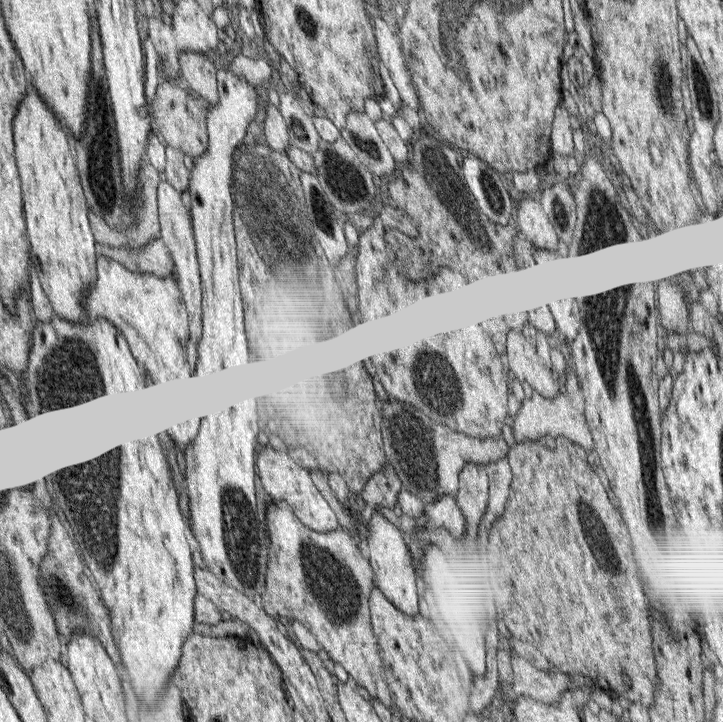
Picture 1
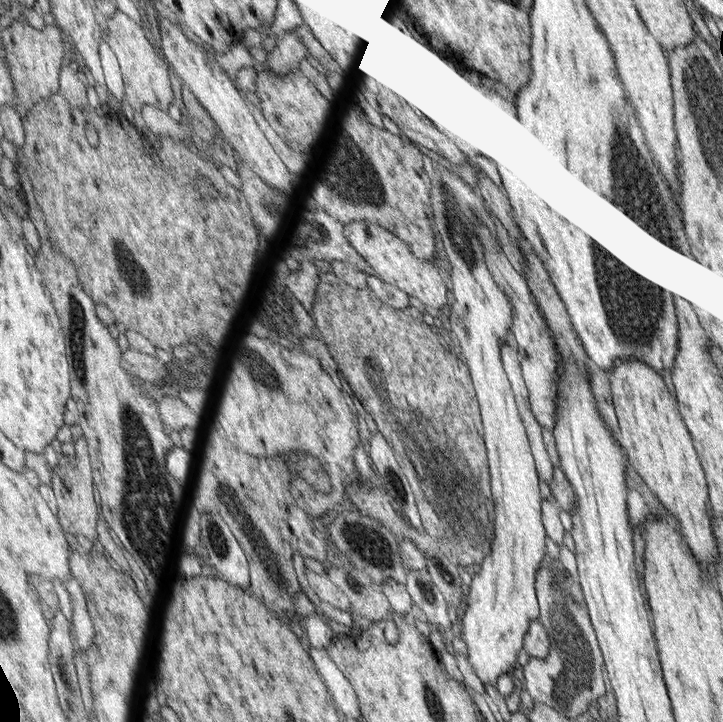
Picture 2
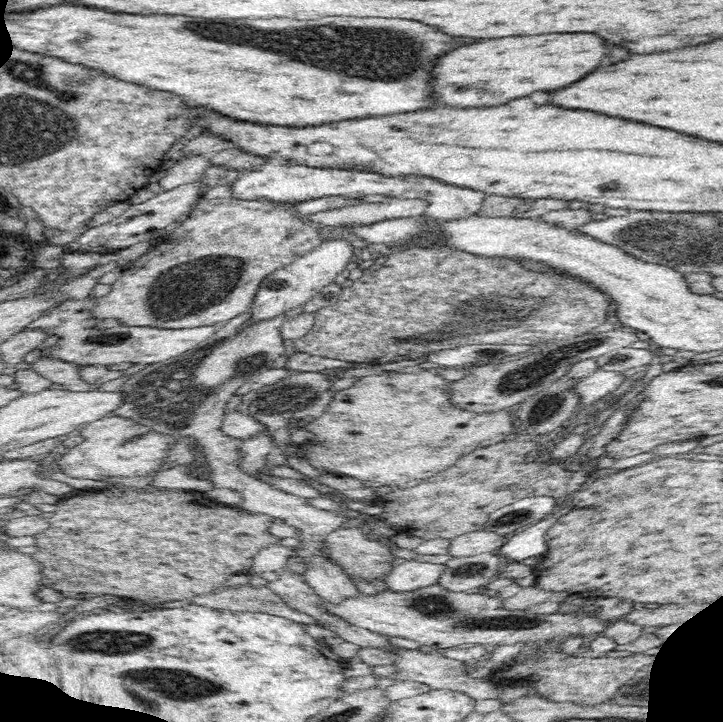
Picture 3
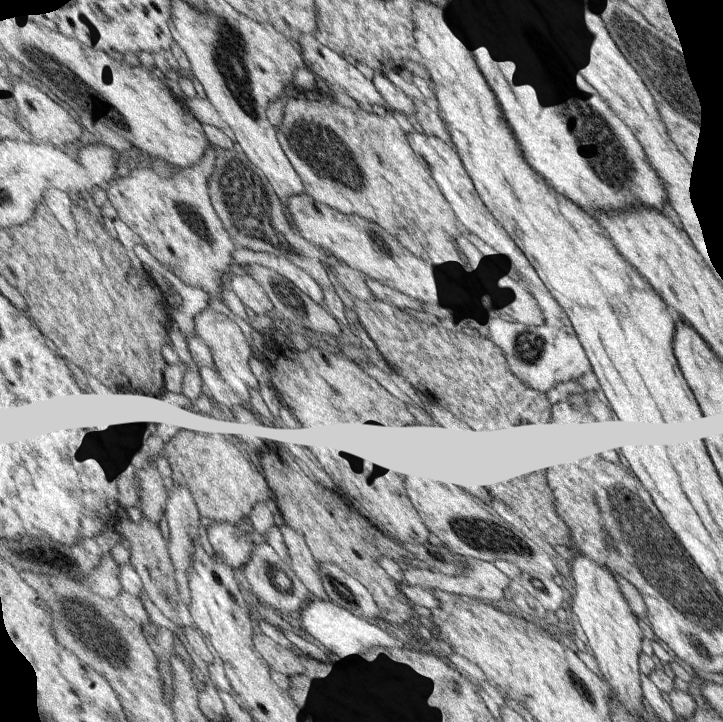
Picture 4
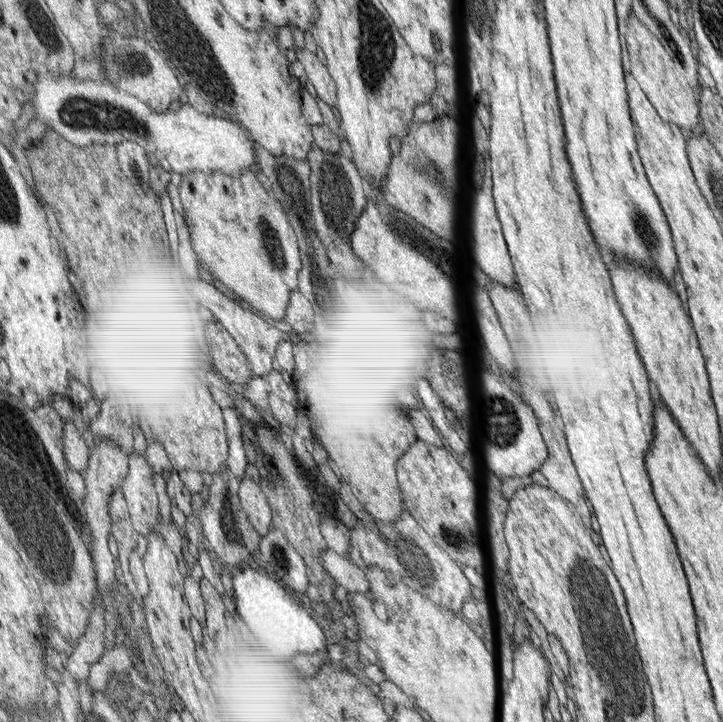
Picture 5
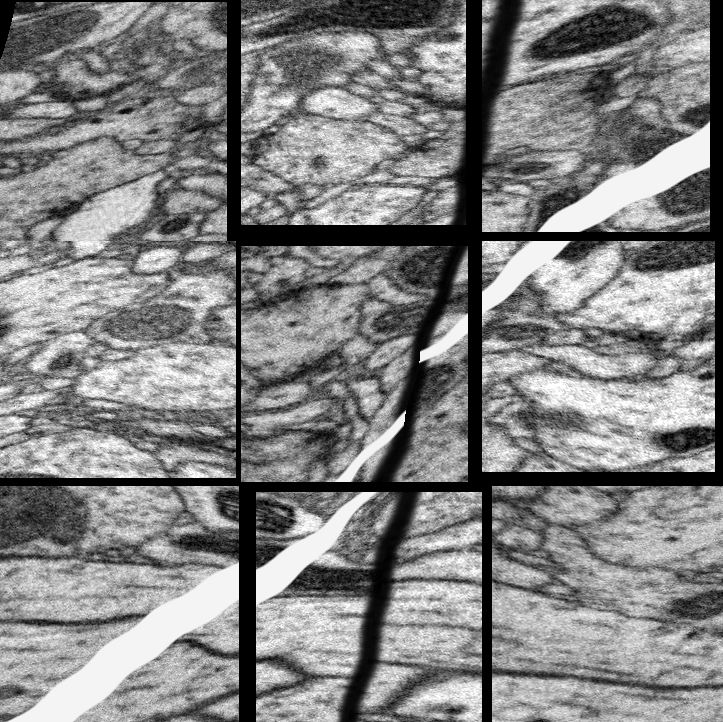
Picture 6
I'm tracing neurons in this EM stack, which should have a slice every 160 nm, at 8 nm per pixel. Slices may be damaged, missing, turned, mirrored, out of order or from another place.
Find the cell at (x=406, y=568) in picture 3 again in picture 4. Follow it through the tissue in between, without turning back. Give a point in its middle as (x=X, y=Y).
(x=232, y=546)

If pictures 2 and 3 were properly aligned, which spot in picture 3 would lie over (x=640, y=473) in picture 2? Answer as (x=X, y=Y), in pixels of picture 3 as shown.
(x=549, y=104)

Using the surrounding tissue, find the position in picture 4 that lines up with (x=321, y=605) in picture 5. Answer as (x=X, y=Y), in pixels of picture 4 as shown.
(x=400, y=624)

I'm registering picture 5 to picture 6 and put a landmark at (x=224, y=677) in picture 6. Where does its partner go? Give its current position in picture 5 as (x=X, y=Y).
(x=672, y=425)

